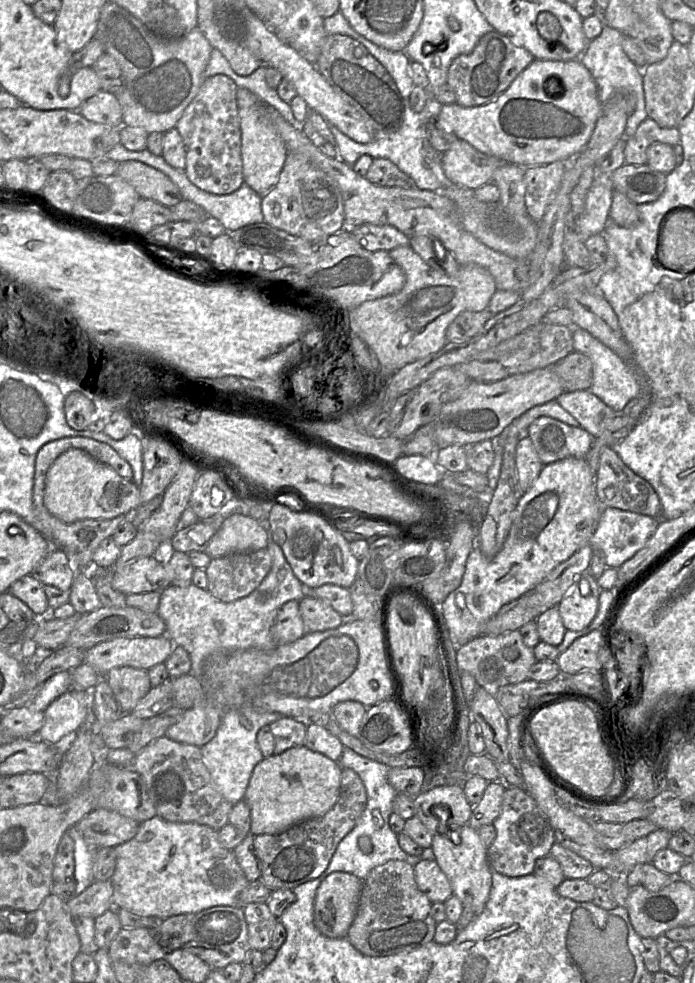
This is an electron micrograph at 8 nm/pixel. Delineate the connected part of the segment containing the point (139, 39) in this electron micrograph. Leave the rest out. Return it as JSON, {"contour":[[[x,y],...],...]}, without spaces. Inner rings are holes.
{"contour":[[[107,1],[102,7],[94,38],[98,39],[107,55],[113,57],[122,72],[122,85],[117,97],[123,114],[123,125],[143,128],[148,134],[166,133],[175,128],[184,110],[198,94],[208,65],[212,45],[198,27],[180,38],[163,38],[151,32],[139,19],[121,6]]]}

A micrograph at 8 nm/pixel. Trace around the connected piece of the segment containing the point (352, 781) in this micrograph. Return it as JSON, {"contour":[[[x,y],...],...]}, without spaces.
{"contour":[[[343,768],[340,794],[335,805],[324,815],[310,818],[279,834],[254,836],[254,854],[261,872],[260,880],[270,890],[293,889],[319,877],[328,867],[340,841],[355,827],[367,804],[367,793],[359,775]]]}

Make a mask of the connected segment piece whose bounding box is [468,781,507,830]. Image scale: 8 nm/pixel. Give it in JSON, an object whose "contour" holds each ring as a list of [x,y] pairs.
{"contour":[[[502,781],[489,782],[481,801],[472,808],[468,825],[478,830],[483,825],[492,824],[500,815],[506,788]]]}

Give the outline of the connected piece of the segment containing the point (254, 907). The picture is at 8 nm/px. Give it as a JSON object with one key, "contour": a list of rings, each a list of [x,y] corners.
{"contour":[[[250,903],[244,908],[251,949],[264,951],[271,945],[271,935],[278,922],[266,903]]]}

